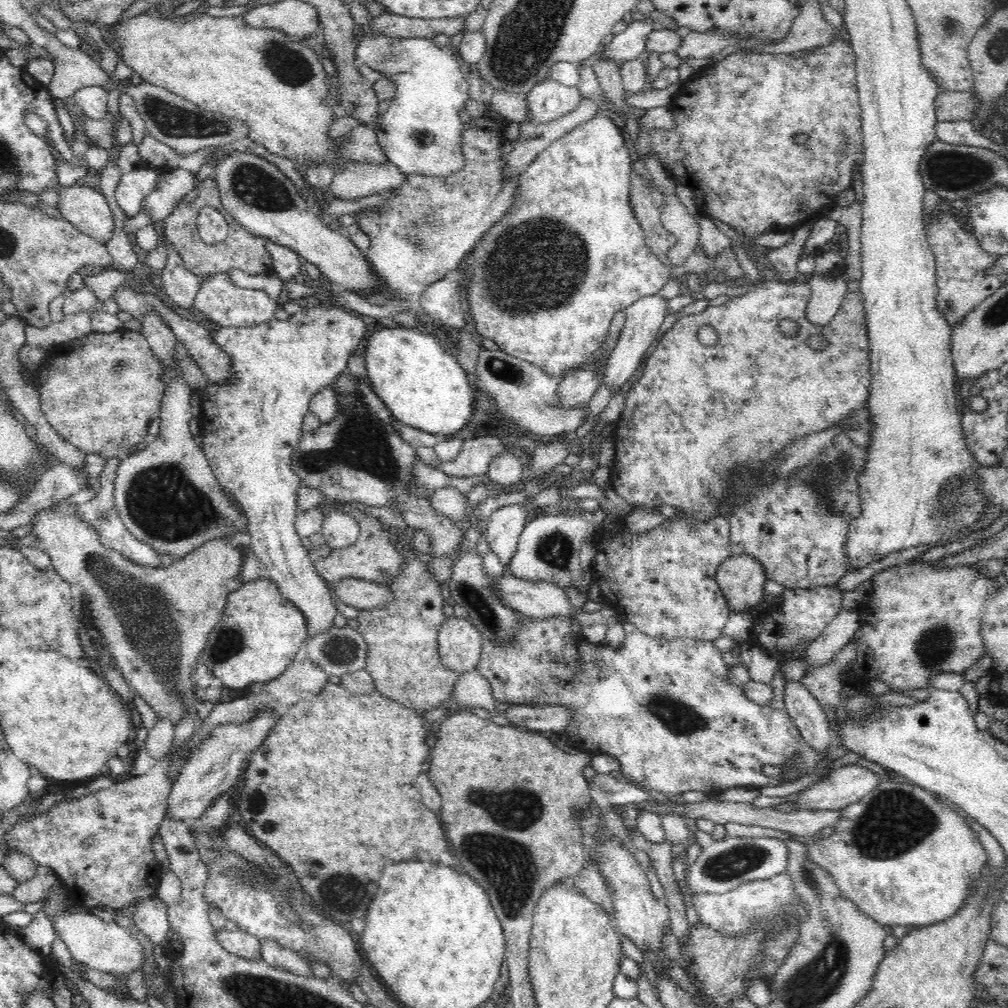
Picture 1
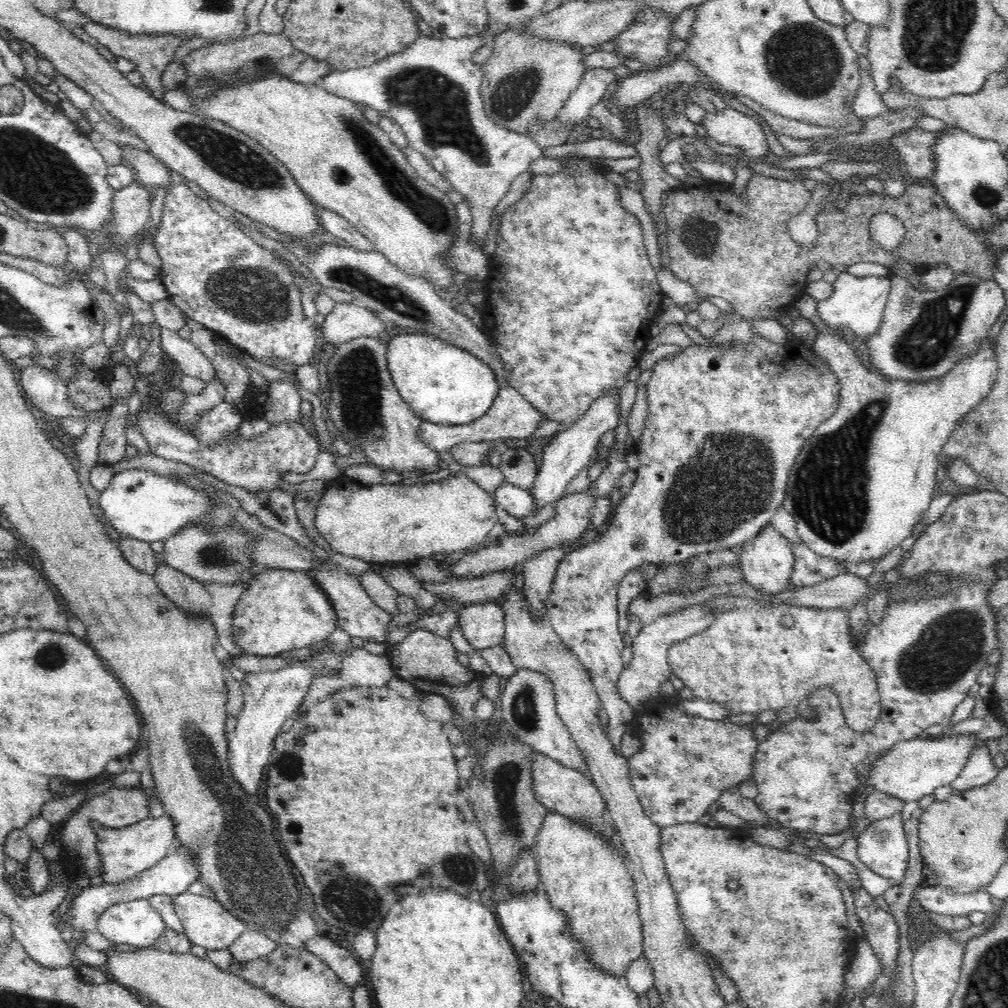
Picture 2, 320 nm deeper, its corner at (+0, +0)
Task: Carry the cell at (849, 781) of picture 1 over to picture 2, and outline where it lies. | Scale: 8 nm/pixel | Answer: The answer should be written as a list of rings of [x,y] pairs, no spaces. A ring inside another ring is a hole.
[[[954,734],[954,736],[935,736],[914,738],[900,742],[888,750],[886,756],[878,758],[872,766],[868,782],[876,791],[882,791],[901,801],[914,802],[930,796],[939,786],[946,786],[956,781],[970,760],[972,752],[983,746],[985,741],[974,734]]]

